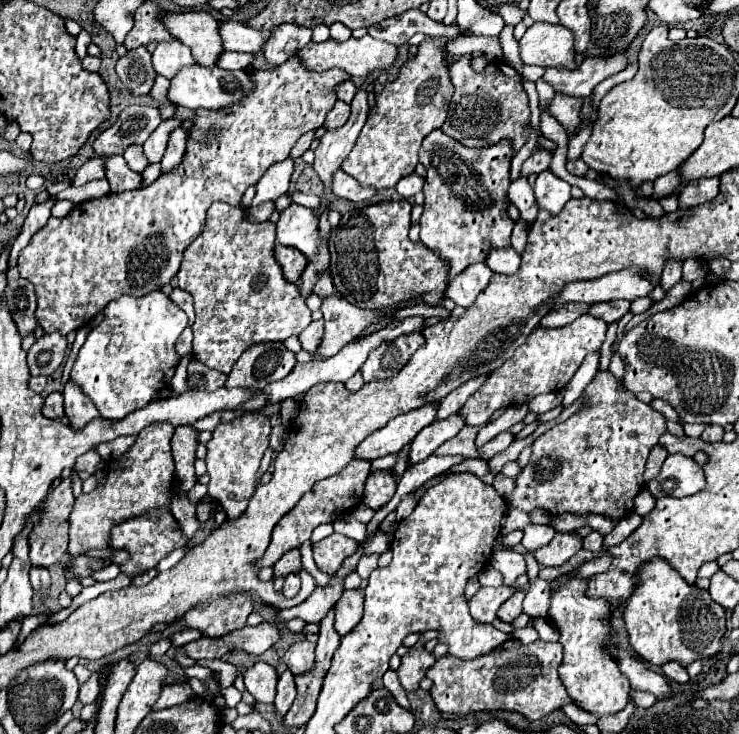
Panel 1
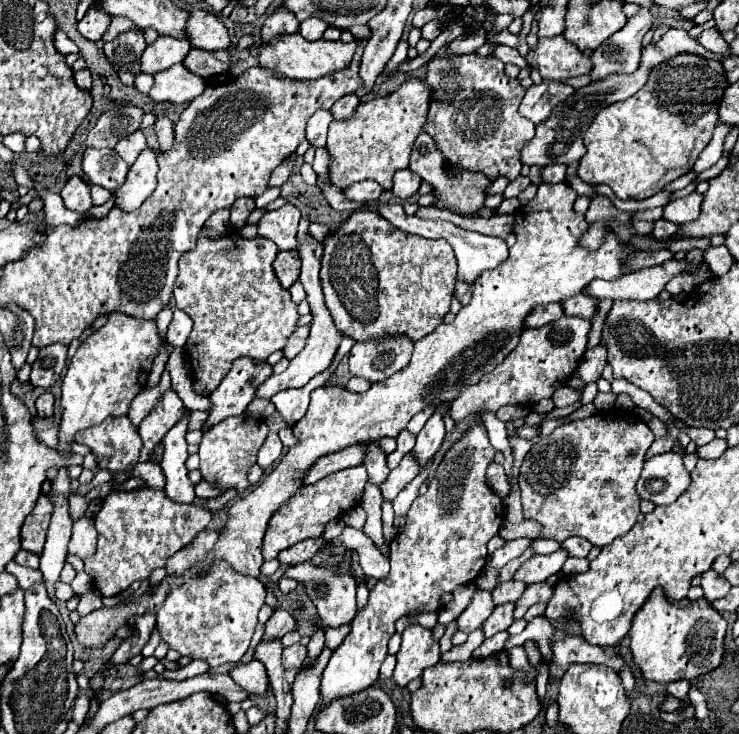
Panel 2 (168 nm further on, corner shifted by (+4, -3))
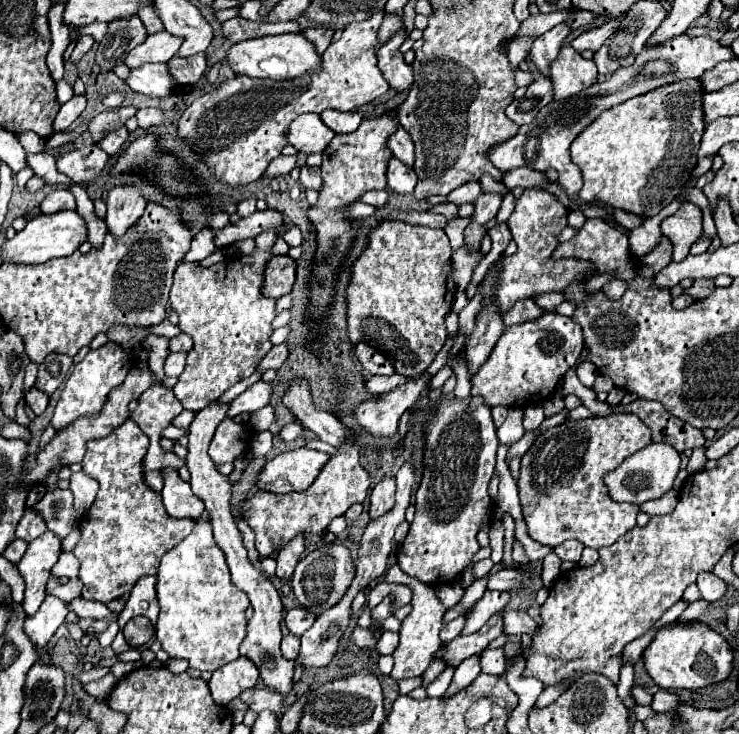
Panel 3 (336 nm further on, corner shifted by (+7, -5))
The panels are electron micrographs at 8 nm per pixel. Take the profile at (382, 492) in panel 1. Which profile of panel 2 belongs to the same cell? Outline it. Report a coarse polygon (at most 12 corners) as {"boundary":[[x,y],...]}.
{"boundary":[[373,443],[367,447],[365,467],[369,483],[381,485],[389,467],[385,453]]}

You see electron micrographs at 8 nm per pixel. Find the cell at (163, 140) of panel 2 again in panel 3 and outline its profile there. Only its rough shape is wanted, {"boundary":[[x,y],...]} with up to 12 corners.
{"boundary":[[140,109],[136,113],[138,127],[162,123],[160,109]]}

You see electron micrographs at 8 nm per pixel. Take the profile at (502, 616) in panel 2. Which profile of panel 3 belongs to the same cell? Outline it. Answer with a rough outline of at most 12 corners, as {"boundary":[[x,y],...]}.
{"boundary":[[500,615],[472,635],[442,645],[436,659],[458,667],[502,635]]}

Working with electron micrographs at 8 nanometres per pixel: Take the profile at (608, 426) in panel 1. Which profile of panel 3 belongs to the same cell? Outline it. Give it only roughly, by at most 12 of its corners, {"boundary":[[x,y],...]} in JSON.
{"boundary":[[636,415],[542,433],[518,479],[528,535],[602,549],[640,507],[602,483],[650,443]]}

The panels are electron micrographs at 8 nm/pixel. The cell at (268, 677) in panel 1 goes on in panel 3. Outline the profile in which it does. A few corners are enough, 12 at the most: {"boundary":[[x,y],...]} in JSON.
{"boundary":[[238,657],[212,673],[212,699],[228,705],[258,683],[252,661]]}

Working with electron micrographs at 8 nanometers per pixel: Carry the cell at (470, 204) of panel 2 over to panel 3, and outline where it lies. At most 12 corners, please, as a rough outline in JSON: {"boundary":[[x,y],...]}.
{"boundary":[[398,127],[386,145],[394,157],[414,165],[414,143]]}

